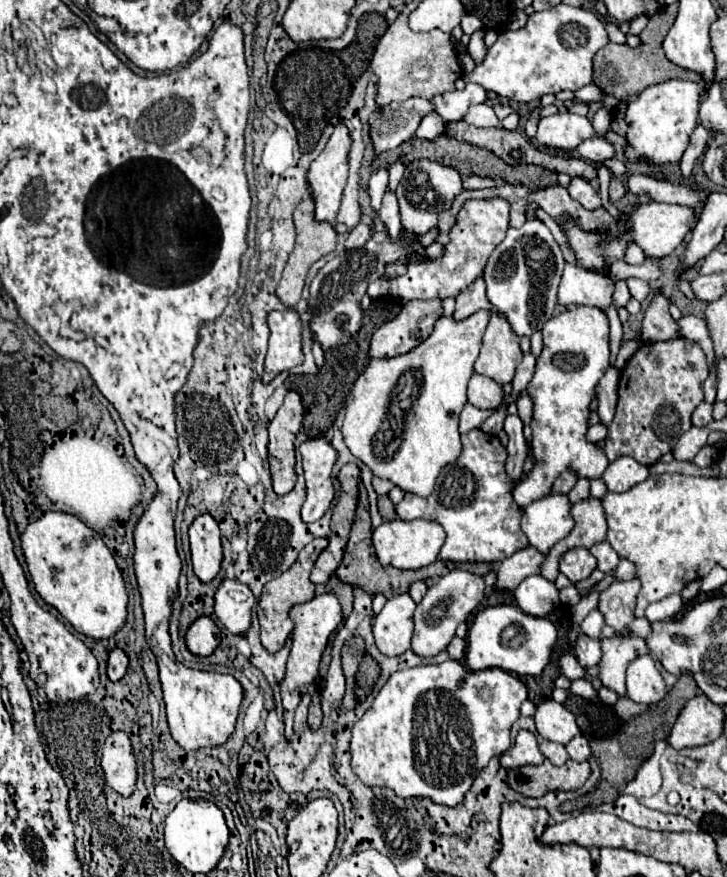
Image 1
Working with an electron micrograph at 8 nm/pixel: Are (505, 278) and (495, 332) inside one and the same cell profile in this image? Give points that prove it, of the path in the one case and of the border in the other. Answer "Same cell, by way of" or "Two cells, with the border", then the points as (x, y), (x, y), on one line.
Two cells, with the border (493, 314), (505, 318), (507, 320), (507, 323), (510, 323), (511, 329), (514, 331), (514, 334), (518, 335), (521, 338)

